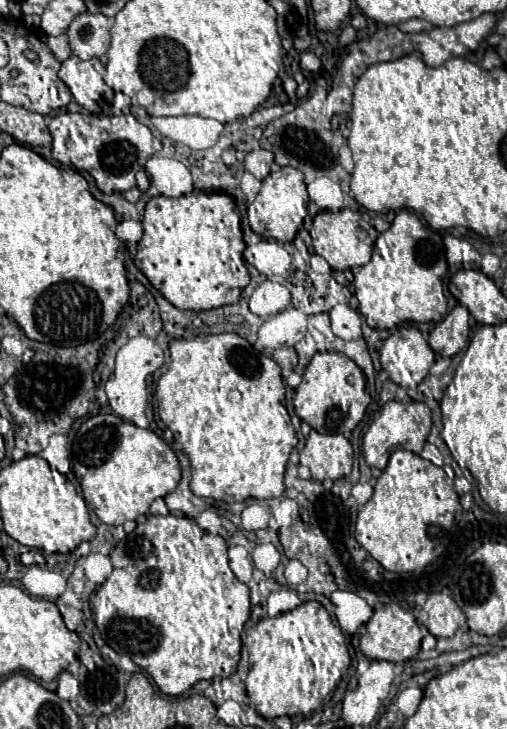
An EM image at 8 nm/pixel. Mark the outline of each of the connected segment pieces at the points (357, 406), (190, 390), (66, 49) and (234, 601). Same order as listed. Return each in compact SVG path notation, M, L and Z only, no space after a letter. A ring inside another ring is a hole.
M316 353L294 395L296 415L318 433L348 435L362 421L368 403L370 395L366 393L366 377L362 369L350 357L340 353Z
M236 333L198 335L194 339L174 339L168 345L170 365L156 385L158 415L182 443L190 467L190 489L198 497L212 497L226 503L246 499L272 499L284 493L284 471L290 451L298 445L296 431L286 411L286 389L280 367L262 355Z
M58 35L58 37L48 37L48 47L52 49L52 53L56 55L58 61L66 61L72 51L70 51L70 45L68 45L68 37L66 35Z
M148 515L144 523L138 523L138 527L126 537L124 547L118 547L116 551L112 551L110 555L114 571L110 573L110 577L96 587L96 591L90 597L90 607L94 613L94 621L102 633L102 639L120 655L128 655L138 667L142 667L160 687L162 693L177 697L186 693L194 683L202 681L202 679L214 679L214 677L230 677L236 673L236 665L240 661L240 633L244 629L244 623L250 617L250 589L248 585L240 583L236 579L236 575L232 573L230 565L228 565L228 545L220 535L210 535L204 533L196 521L188 519L188 517L178 517L178 515Z

